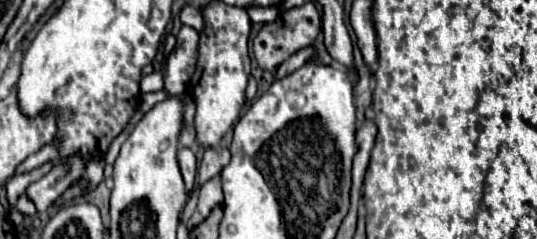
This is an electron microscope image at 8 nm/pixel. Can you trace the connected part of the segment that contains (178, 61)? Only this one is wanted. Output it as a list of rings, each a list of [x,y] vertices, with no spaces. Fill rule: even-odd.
[[[182,26],[176,36],[176,46],[168,56],[166,72],[164,72],[164,90],[170,96],[180,96],[186,92],[188,82],[196,68],[196,50],[198,50],[200,32]]]

